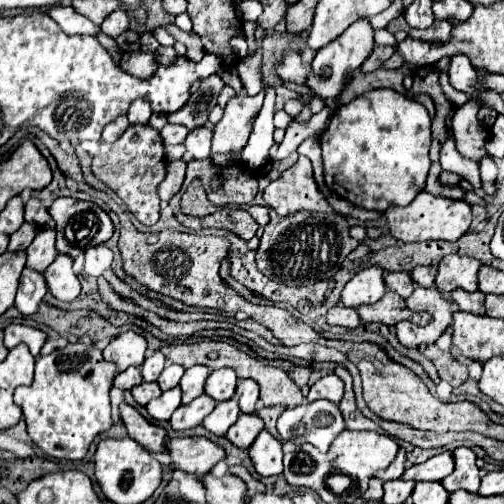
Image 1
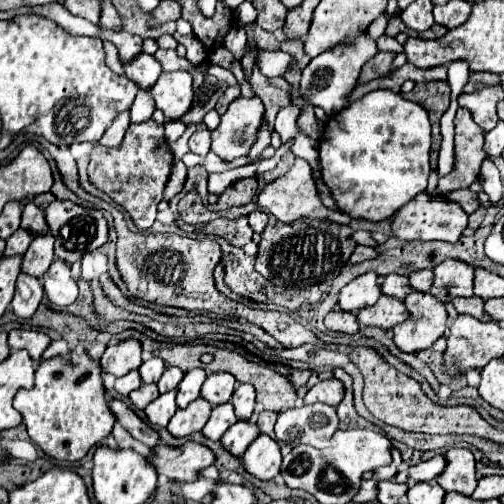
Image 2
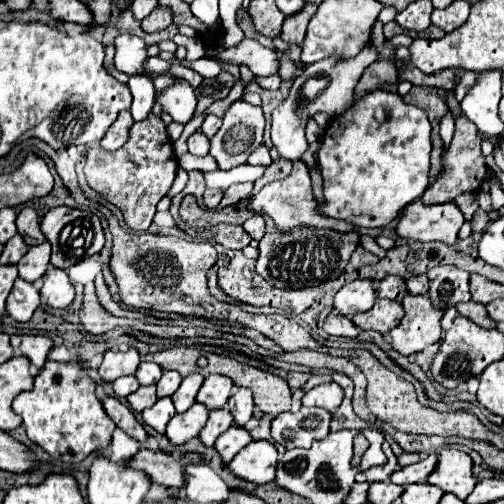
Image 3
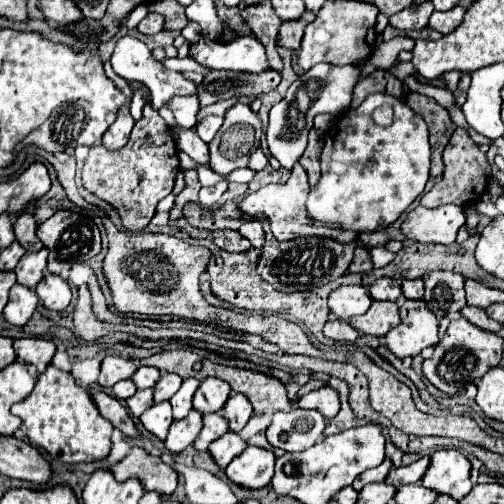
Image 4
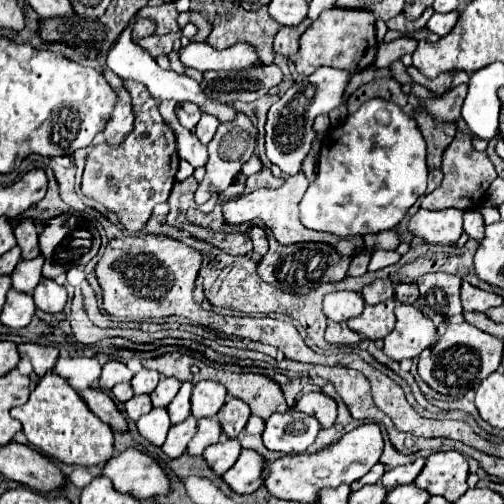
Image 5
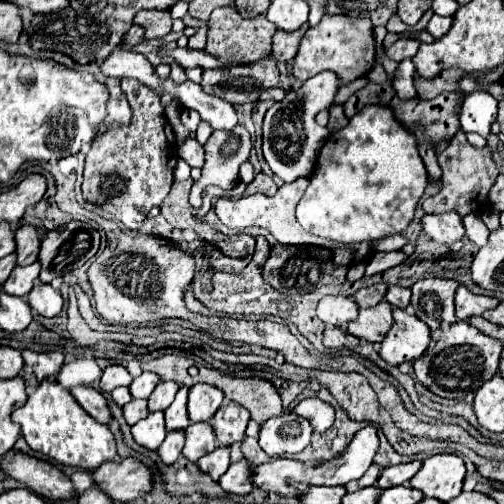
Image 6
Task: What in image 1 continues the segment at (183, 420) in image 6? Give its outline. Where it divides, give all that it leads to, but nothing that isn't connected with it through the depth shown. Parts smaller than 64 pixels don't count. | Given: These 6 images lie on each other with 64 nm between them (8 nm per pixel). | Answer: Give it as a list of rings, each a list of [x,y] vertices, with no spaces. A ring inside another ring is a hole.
[[[196,366],[196,368],[188,368],[180,380],[180,388],[182,388],[182,404],[192,402],[194,398],[198,398],[204,392],[204,382],[210,374],[210,368],[204,366]]]

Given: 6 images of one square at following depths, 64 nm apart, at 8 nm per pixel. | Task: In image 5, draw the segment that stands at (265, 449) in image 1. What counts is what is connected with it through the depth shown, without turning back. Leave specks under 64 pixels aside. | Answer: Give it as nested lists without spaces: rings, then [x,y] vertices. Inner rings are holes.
[[[242,450],[234,466],[222,476],[222,480],[236,492],[236,494],[252,494],[260,484],[260,472],[266,460],[254,450]]]

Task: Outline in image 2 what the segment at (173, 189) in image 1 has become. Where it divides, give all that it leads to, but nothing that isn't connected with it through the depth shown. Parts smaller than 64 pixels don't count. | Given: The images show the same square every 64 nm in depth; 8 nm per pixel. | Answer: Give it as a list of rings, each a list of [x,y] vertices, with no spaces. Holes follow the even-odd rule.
[[[176,160],[174,168],[172,168],[172,176],[170,176],[170,180],[168,180],[166,188],[164,188],[164,192],[166,192],[164,200],[172,200],[182,190],[184,182],[186,182],[186,166],[180,160]]]

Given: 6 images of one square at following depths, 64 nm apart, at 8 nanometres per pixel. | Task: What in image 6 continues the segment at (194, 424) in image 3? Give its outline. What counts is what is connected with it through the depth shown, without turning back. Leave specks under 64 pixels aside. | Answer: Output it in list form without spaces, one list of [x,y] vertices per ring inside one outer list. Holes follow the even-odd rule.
[[[168,432],[166,440],[158,448],[160,460],[170,466],[180,458],[180,448],[184,446],[184,432]]]

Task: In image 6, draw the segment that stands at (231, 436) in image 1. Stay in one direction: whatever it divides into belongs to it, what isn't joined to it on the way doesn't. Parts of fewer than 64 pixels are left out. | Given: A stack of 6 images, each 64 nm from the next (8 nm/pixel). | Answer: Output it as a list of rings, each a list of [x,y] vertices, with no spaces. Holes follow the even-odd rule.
[[[216,448],[208,456],[198,460],[198,470],[206,472],[212,480],[218,480],[230,466],[230,448]]]

